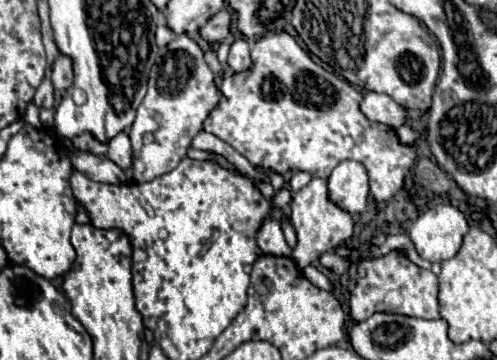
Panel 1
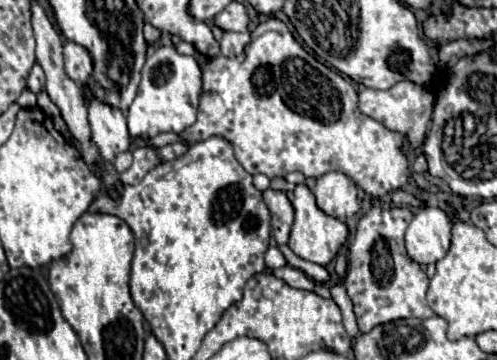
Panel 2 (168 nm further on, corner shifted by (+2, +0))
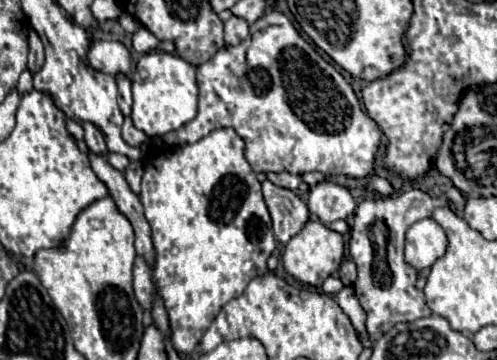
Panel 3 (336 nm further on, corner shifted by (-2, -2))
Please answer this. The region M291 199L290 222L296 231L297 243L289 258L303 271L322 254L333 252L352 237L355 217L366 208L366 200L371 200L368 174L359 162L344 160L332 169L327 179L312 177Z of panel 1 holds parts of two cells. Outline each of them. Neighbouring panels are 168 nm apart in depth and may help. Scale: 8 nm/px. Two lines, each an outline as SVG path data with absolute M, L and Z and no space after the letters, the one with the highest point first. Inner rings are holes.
M352 160L339 162L332 169L327 190L331 202L355 217L366 208L366 200L371 200L366 169Z
M312 177L308 184L293 193L291 199L290 222L296 231L297 243L289 258L303 271L306 266L311 266L312 262L319 260L322 254L333 252L337 246L343 245L352 237L355 216L330 201L327 179Z

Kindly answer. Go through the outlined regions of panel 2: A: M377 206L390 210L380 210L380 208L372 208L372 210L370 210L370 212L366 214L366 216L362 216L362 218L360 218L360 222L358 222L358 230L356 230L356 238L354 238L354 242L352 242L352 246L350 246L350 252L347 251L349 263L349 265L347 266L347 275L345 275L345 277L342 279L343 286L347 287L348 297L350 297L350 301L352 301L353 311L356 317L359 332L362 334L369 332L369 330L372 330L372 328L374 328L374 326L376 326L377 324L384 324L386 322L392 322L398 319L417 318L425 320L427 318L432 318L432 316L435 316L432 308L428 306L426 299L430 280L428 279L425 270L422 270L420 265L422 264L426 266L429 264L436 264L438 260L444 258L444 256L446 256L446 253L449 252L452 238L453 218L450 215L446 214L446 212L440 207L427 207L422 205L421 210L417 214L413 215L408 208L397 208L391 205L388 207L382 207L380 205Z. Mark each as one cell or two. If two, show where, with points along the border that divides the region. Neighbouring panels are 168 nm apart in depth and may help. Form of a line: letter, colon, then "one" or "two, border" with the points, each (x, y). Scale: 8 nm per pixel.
A: two, border (413, 215), (405, 229), (404, 246), (407, 253), (420, 264)

